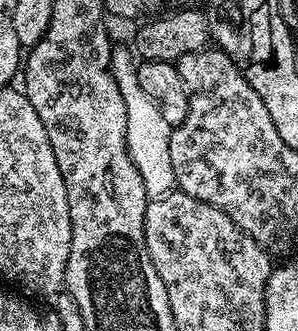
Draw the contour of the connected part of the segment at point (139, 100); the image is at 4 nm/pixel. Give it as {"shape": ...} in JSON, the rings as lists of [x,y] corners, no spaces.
{"shape":[[[115,47],[110,53],[110,73],[120,88],[120,98],[124,98],[124,110],[128,114],[126,127],[126,149],[140,170],[140,178],[144,178],[144,190],[147,197],[157,198],[175,191],[174,174],[172,172],[172,154],[170,153],[170,134],[172,126],[164,122],[160,110],[156,110],[156,102],[144,94],[138,77],[139,61],[129,47]]]}

